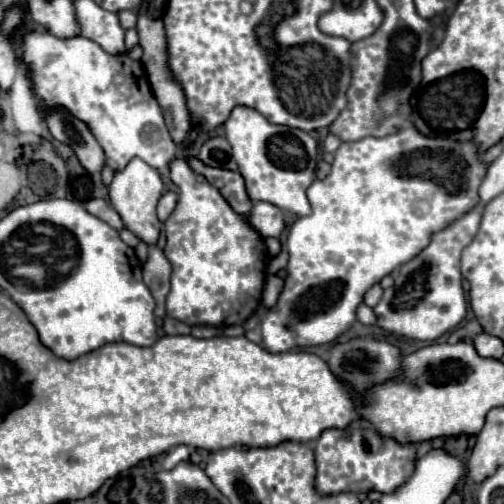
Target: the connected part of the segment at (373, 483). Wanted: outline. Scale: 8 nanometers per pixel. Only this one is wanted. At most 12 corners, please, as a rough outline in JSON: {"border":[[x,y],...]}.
{"border":[[365,418],[313,444],[315,490],[391,494],[417,444]]}

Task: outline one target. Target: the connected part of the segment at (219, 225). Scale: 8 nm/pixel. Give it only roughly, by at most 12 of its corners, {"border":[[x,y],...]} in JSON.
{"border":[[169,162],[167,316],[243,324],[265,242],[217,188]]}

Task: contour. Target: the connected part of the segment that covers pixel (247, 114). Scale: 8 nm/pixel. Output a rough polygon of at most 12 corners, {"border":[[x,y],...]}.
{"border":[[247,106],[223,124],[251,200],[305,216],[317,140]]}

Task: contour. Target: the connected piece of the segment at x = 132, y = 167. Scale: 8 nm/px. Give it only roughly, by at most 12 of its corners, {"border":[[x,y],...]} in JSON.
{"border":[[139,158],[115,170],[111,204],[125,228],[155,244],[159,172]]}

